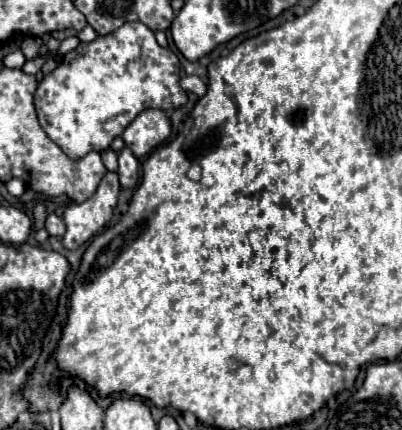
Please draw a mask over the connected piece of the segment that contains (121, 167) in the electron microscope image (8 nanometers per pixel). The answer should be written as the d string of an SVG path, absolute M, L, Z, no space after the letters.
M124 147L118 155L118 177L122 187L134 187L138 183L138 167L140 161L128 147Z

